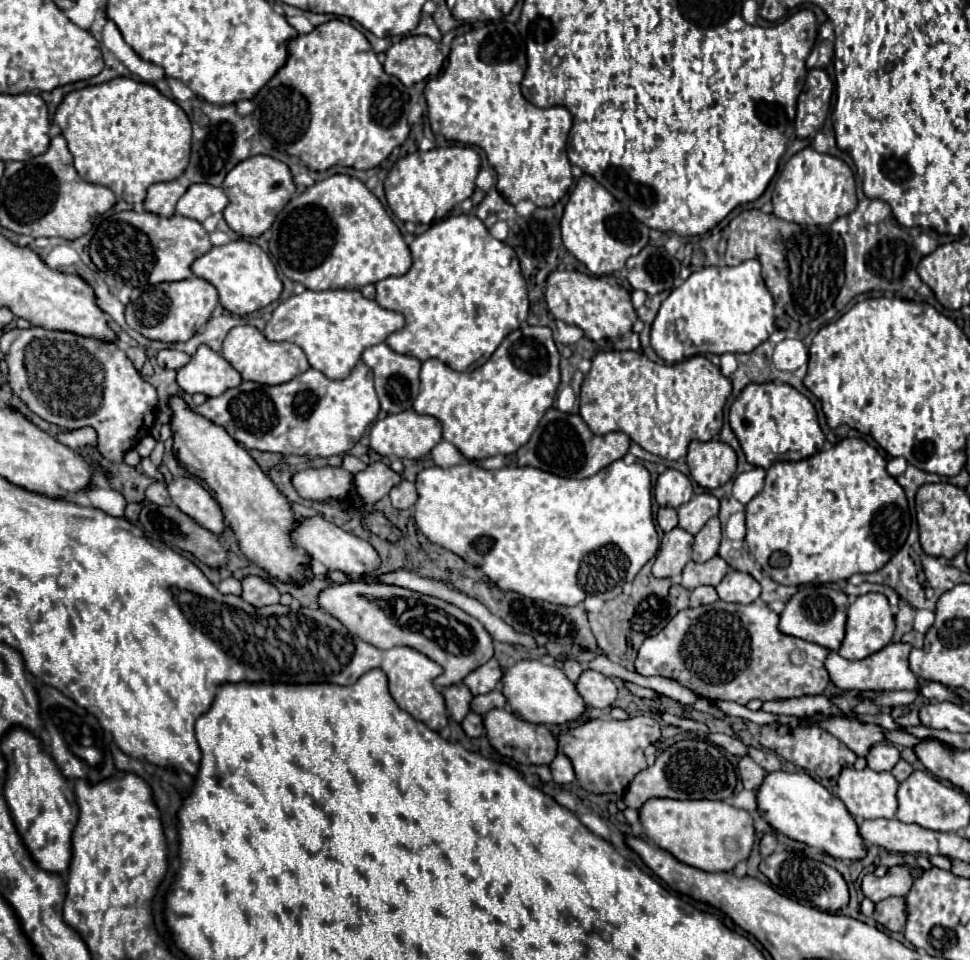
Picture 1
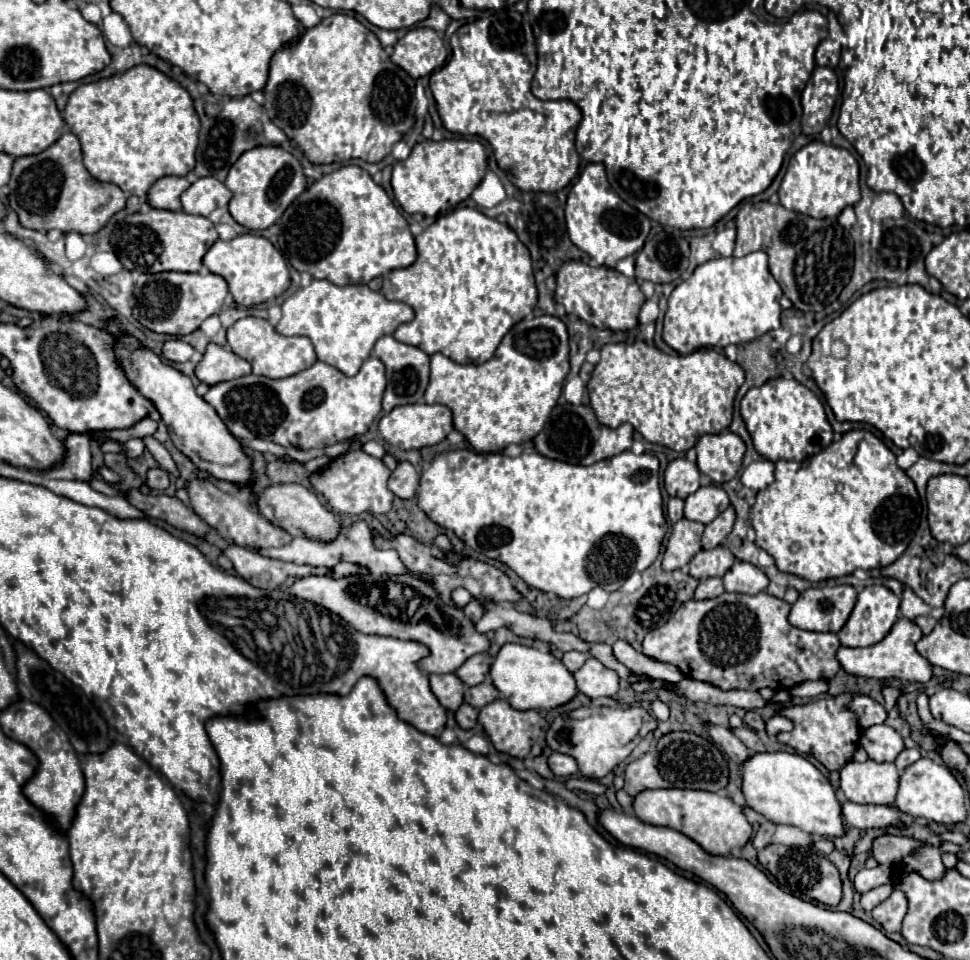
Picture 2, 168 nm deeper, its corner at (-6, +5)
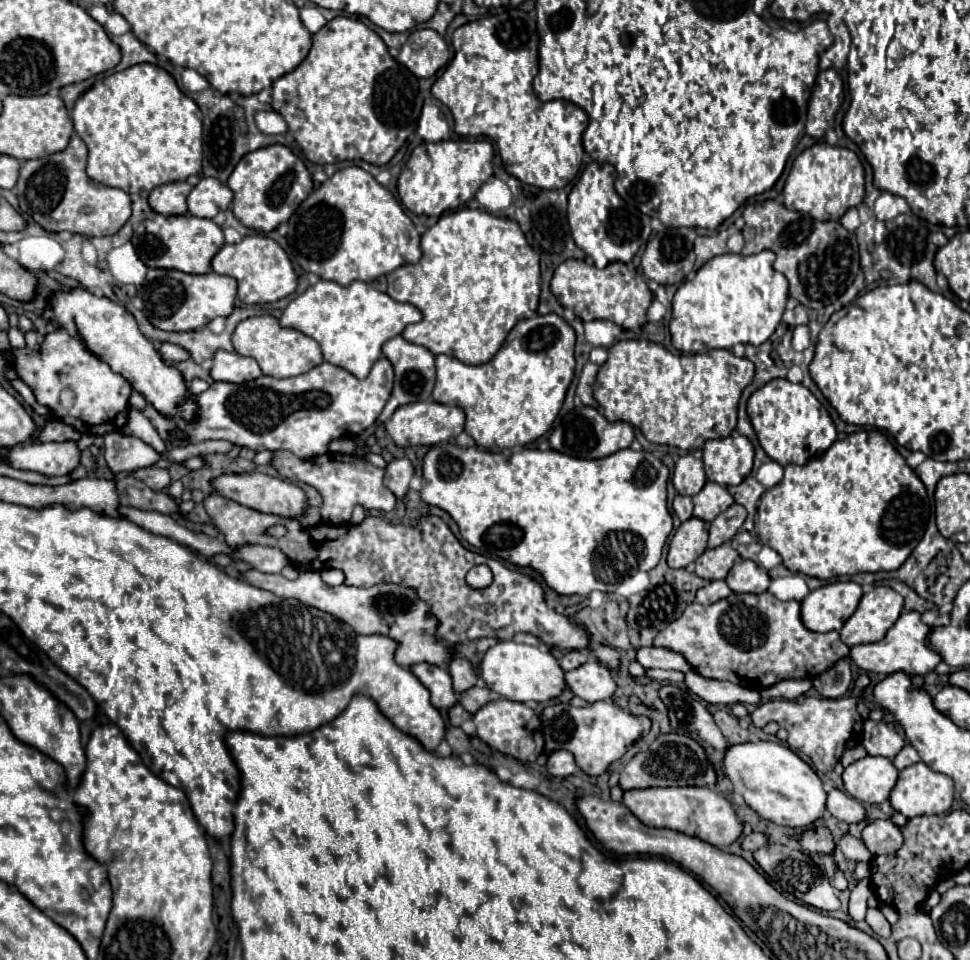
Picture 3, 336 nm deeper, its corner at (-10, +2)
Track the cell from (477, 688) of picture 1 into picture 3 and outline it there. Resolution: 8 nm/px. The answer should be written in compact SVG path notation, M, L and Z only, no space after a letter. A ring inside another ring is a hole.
M452 657L450 663L448 663L448 671L452 675L452 685L454 685L454 693L456 695L460 695L468 687L476 685L476 673L474 673L474 669L472 669L468 659Z

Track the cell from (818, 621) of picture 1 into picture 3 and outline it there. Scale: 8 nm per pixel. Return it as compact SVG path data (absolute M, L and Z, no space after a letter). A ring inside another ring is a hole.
M834 581L808 593L802 601L802 621L810 631L838 631L856 611L862 587L854 581Z

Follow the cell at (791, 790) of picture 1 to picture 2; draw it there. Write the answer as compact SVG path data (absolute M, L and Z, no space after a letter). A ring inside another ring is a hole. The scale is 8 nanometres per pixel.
M764 752L754 754L744 762L742 790L746 806L760 812L774 824L788 824L802 828L804 832L838 838L846 834L846 824L842 816L842 804L828 778L806 758L790 752Z

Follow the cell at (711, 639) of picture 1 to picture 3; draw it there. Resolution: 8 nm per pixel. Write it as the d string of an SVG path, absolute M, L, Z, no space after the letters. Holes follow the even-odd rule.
M768 591L760 595L732 593L728 599L720 599L712 605L692 603L676 621L672 621L664 631L656 635L654 645L684 655L692 669L702 677L732 681L736 685L744 685L756 691L766 689L784 679L814 679L822 671L830 669L838 659L844 659L850 653L850 649L840 641L838 631L828 633L808 631L800 619L800 603L780 601Z

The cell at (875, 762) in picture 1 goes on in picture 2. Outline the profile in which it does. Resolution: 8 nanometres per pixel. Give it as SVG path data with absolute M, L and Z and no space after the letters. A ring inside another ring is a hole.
M888 724L866 728L860 744L876 762L894 762L896 756L904 750L904 740Z

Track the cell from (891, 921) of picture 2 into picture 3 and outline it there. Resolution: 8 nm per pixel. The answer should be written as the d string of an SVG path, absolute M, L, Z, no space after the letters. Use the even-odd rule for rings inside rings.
M868 909L866 913L866 923L870 925L870 929L880 935L880 937L890 937L890 923L884 919L880 909Z

